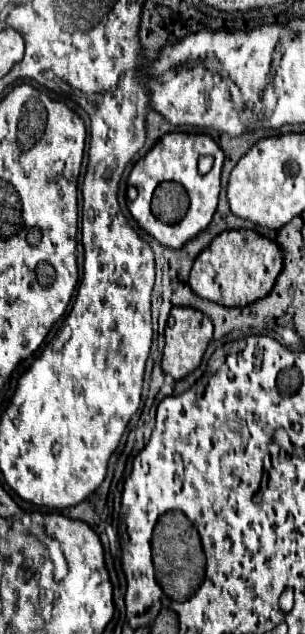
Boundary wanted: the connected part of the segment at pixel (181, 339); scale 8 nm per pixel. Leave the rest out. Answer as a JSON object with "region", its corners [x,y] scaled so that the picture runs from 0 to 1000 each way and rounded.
{"region":[[[567,486],[541,517],[541,552],[534,552],[534,587],[567,599],[593,599],[620,587],[633,587],[679,552],[679,543],[698,533],[698,508],[679,495],[639,486]]]}

